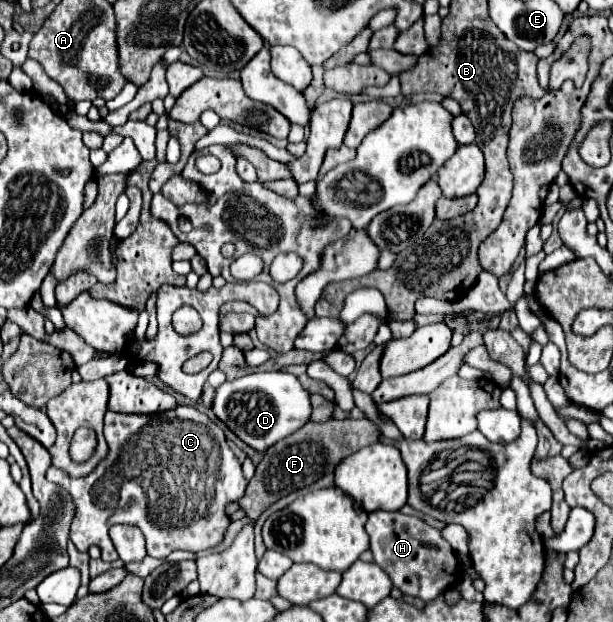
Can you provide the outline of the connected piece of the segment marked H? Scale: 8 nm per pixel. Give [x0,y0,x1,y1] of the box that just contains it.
[365,511,459,601]

